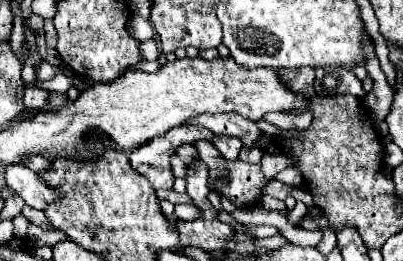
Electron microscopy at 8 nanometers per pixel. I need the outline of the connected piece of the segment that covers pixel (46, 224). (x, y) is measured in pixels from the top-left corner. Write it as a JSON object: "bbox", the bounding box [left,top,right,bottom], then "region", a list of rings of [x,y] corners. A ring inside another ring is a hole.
{"bbox":[21,205,53,230],"region":[[[25,205],[21,213],[30,222],[33,222],[37,226],[41,226],[41,228],[45,228],[47,230],[51,230],[53,228],[48,218],[45,216],[44,212],[41,210],[37,210],[37,209],[31,208],[28,205]]]}

